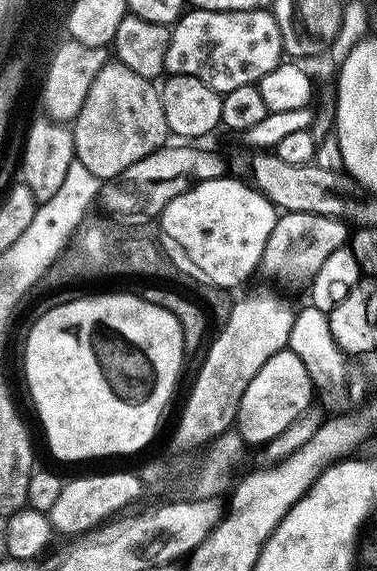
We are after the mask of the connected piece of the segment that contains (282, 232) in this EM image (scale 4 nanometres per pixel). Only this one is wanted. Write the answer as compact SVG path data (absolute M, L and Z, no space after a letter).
M285 211L271 229L267 245L263 249L260 274L282 283L285 287L297 287L300 283L308 284L319 273L323 261L348 240L351 231L344 227L340 218L318 215L315 212Z

